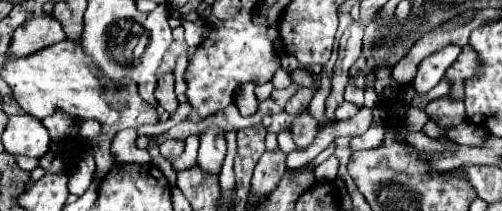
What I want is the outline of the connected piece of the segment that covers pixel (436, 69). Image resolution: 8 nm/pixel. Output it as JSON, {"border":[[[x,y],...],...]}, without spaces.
{"border":[[[445,47],[445,51],[437,51],[437,55],[431,55],[429,59],[425,59],[425,63],[421,63],[419,67],[417,79],[413,81],[415,91],[419,95],[425,95],[427,91],[431,91],[445,75],[449,65],[457,59],[459,51],[461,51],[459,47]]]}

